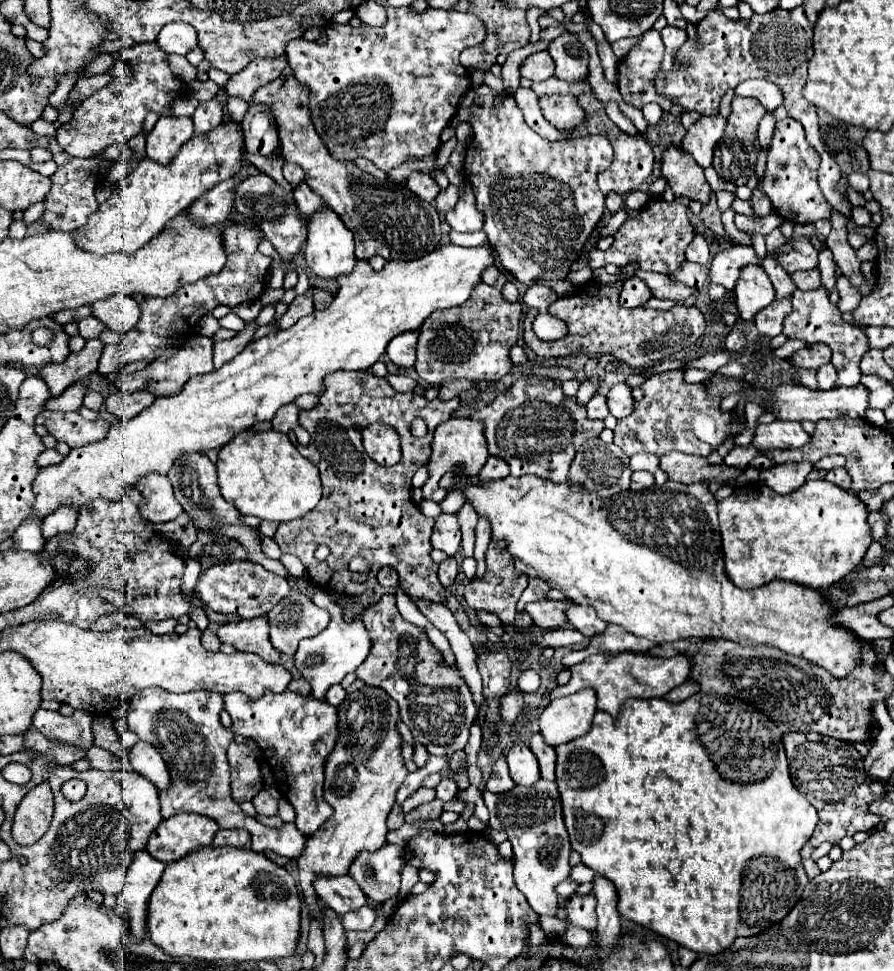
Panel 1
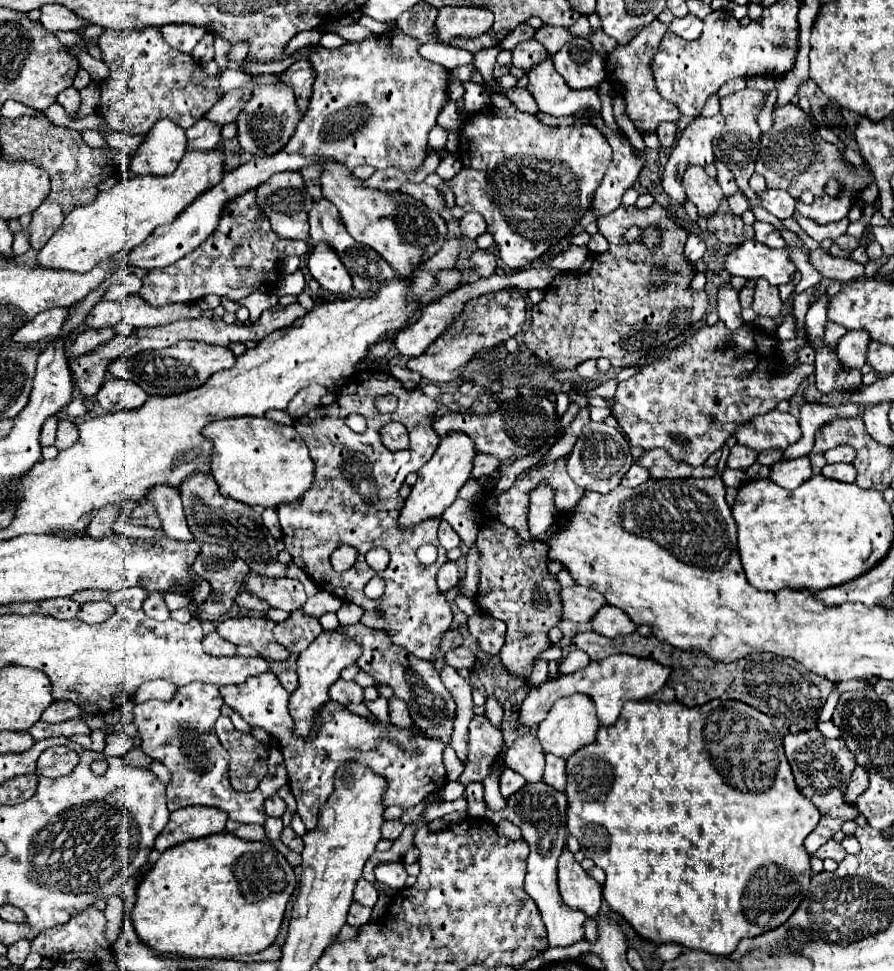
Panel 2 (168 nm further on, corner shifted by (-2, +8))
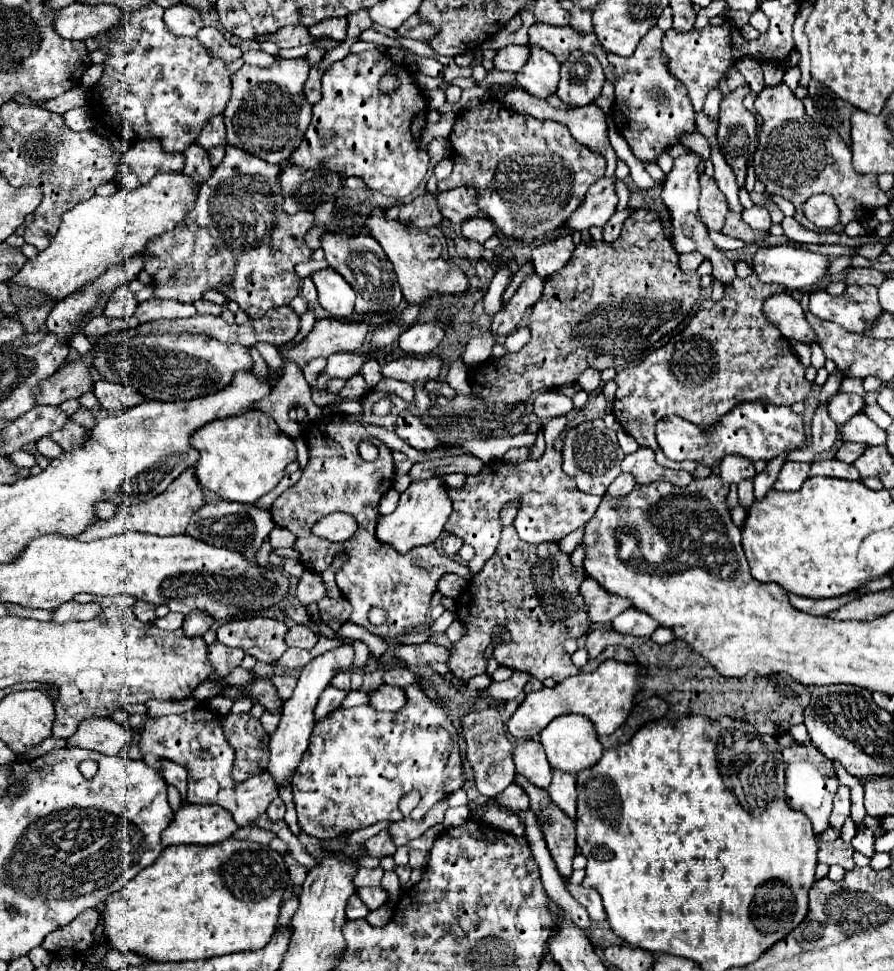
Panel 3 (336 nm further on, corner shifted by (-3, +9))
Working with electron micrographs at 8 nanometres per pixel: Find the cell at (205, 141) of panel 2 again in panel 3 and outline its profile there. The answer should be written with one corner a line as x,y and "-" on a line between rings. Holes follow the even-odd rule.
191,144
191,146
187,146
187,150
183,154
187,158
185,168
183,168
185,174
191,174
197,182
203,182
213,174
209,152
205,148
201,148
199,144

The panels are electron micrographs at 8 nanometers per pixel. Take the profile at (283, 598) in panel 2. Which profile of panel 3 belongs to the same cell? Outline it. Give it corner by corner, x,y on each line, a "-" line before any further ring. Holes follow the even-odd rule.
305,570
299,584
297,584
297,588
295,588
295,598
303,606
307,606
307,604
319,602
323,596
325,596
325,588
323,588
323,582
321,582
321,576
311,574
309,570

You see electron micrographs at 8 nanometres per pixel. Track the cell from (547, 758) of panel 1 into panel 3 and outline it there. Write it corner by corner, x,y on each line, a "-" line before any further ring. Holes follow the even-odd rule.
553,768
553,780
547,788
549,798
555,806
559,806
567,816
575,818
575,806
577,806
577,792
575,792
575,776
571,772
561,772

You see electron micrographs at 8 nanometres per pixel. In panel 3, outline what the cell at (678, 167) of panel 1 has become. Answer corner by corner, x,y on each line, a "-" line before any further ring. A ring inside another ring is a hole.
705,172
699,178
701,182
701,196
699,196
699,216
701,222
709,228
709,230
721,230
725,216
729,212
725,194
717,188
717,182
707,176

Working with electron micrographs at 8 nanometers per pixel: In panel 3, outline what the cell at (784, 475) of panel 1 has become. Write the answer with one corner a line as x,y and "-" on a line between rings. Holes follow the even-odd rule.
785,462
785,466
779,472
779,478
775,480
775,490
799,490
803,482
809,478
809,464
805,462

